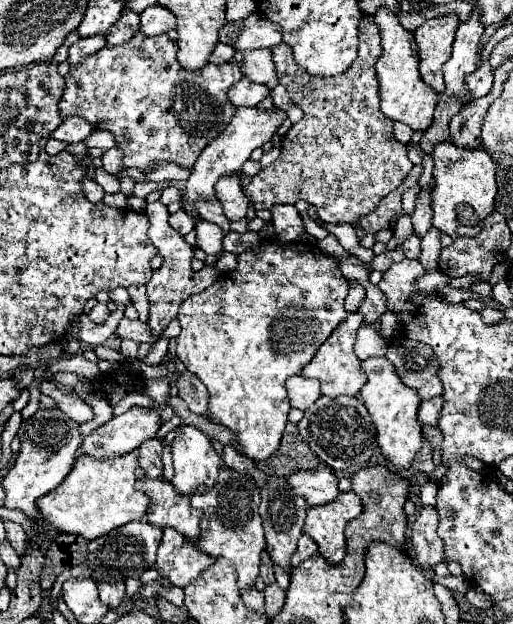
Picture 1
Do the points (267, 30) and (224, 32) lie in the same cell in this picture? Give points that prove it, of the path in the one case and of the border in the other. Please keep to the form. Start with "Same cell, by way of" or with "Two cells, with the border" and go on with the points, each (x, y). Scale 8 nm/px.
Two cells, with the border (233, 46), (233, 43), (237, 41), (237, 37), (241, 32), (242, 22)

